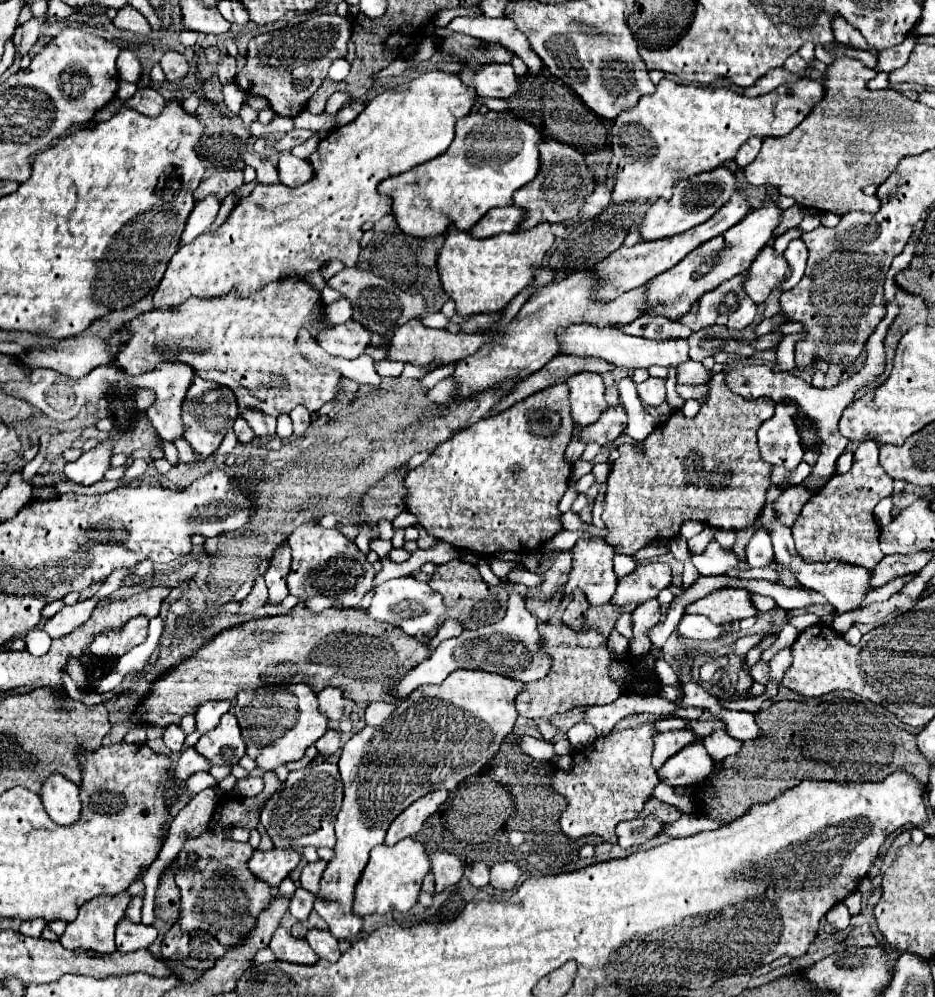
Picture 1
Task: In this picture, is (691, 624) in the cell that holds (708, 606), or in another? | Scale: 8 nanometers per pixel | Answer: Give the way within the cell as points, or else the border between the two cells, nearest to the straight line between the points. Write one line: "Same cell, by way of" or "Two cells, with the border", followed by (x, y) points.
Two cells, with the border (686, 612), (688, 612), (689, 614), (703, 615), (704, 617), (708, 617), (708, 619), (710, 619), (710, 621), (713, 621), (715, 624), (723, 625)

